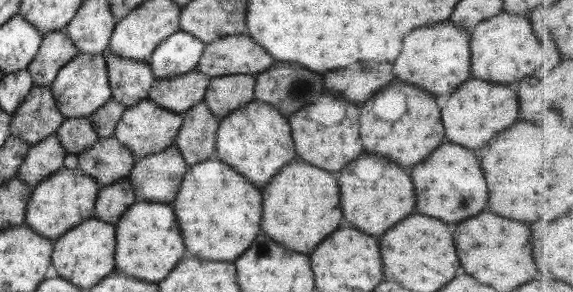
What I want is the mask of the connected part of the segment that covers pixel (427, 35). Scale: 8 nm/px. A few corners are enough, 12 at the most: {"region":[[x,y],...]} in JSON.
{"region":[[412,29],[392,63],[400,81],[448,95],[471,78],[470,33]]}

